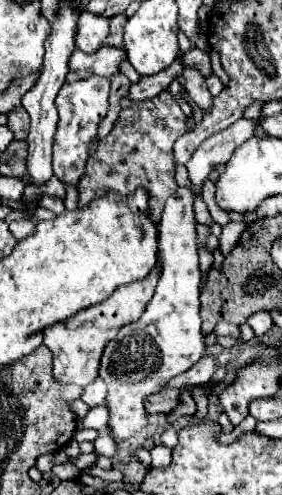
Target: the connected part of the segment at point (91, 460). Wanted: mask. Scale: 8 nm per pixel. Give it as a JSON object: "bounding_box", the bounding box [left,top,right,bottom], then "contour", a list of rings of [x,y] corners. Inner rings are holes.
{"bounding_box":[68,453,98,469],"contour":[[[80,453],[80,457],[74,457],[74,459],[68,459],[72,465],[76,465],[78,469],[86,469],[86,467],[92,467],[96,461],[98,461],[98,457],[96,457],[96,453],[88,453],[88,455],[82,455]]]}

